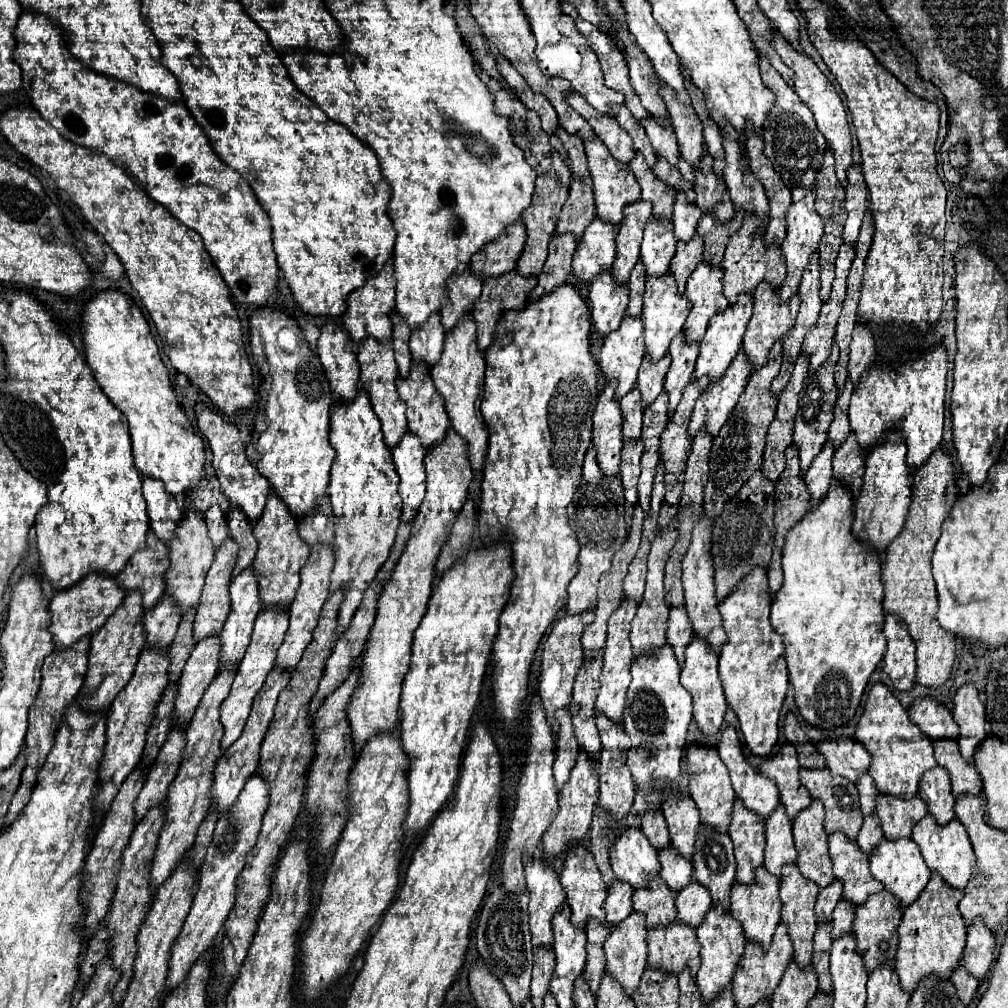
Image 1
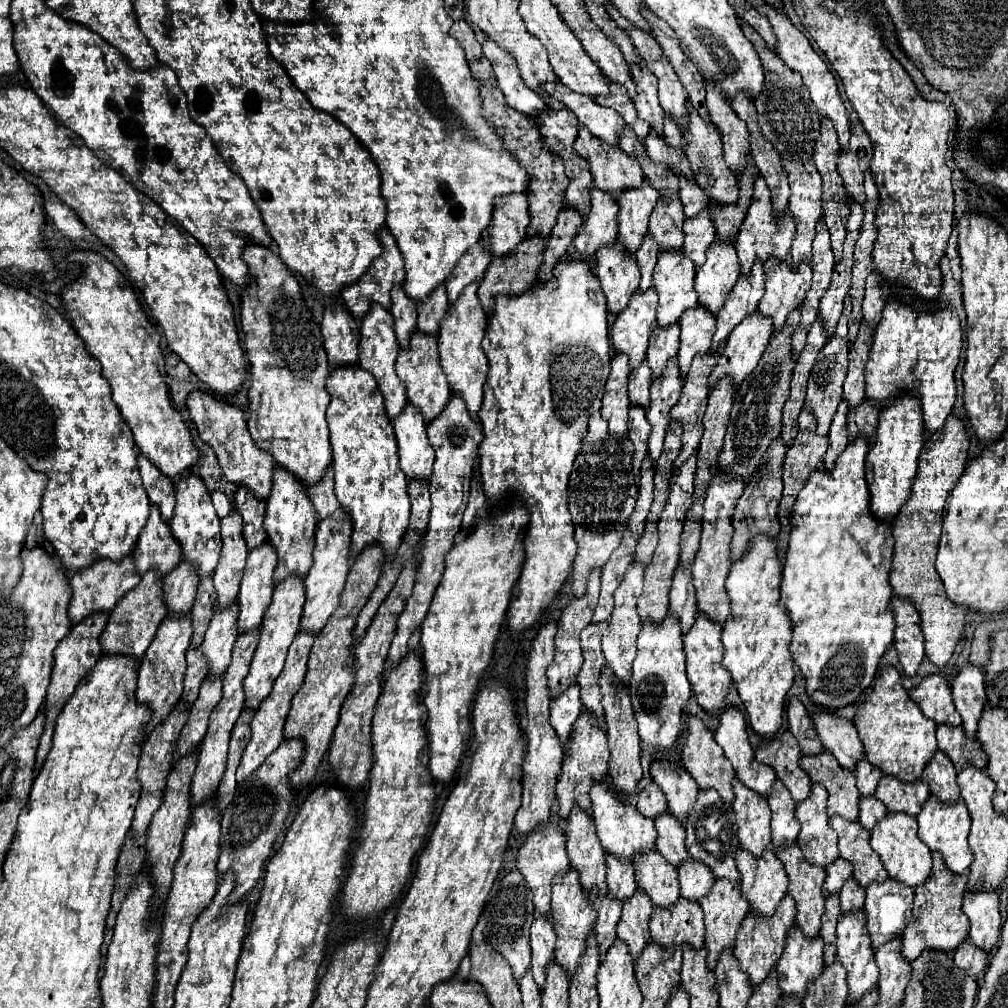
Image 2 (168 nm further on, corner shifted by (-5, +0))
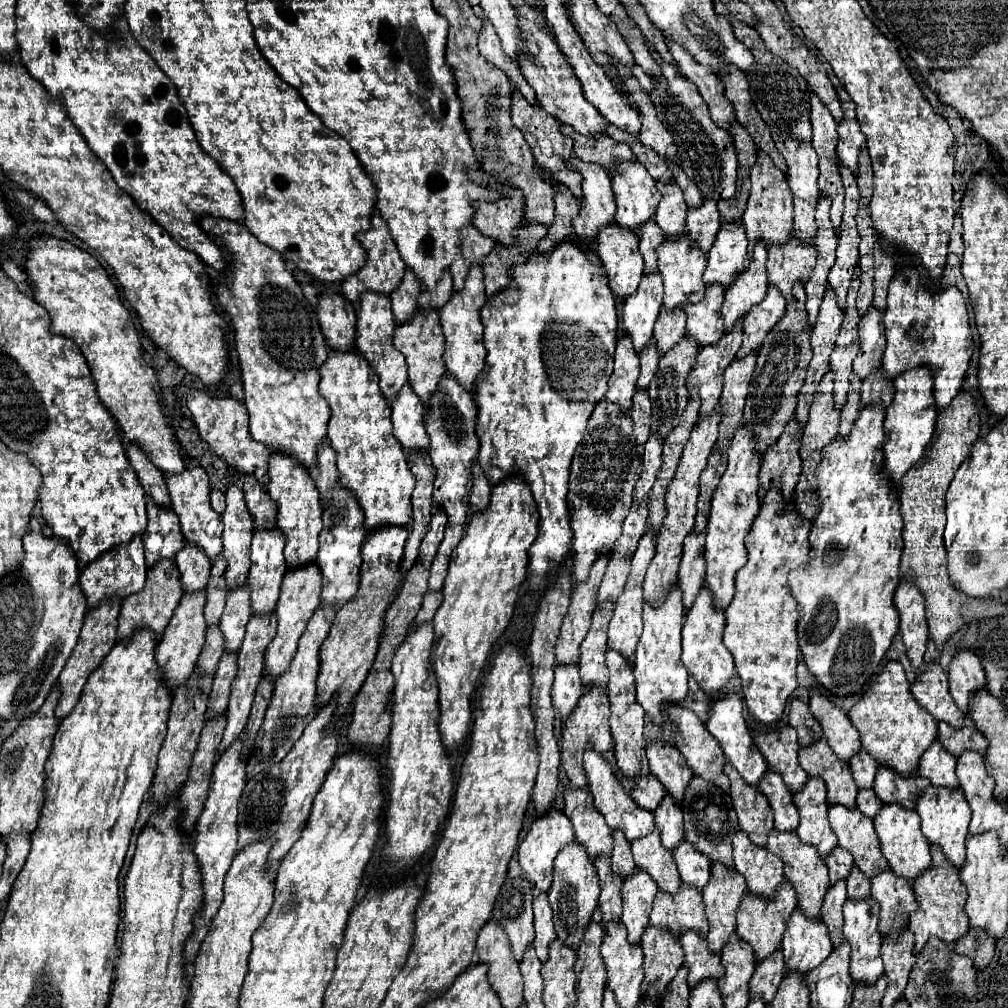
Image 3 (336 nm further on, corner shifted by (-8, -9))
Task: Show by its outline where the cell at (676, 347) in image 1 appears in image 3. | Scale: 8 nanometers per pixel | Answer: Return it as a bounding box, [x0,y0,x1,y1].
[684,283,724,345]

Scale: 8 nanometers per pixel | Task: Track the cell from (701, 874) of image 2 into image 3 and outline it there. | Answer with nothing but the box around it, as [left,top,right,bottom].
[674,841,710,887]

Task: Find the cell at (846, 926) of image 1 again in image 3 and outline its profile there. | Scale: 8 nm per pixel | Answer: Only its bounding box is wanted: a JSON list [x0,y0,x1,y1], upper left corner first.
[846,865,870,899]

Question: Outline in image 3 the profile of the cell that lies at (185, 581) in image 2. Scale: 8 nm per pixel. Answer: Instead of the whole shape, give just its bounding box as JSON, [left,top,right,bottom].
[176,543,212,593]

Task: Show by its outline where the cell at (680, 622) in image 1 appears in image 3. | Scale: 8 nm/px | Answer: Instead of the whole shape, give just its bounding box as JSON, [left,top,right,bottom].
[678,531,706,609]

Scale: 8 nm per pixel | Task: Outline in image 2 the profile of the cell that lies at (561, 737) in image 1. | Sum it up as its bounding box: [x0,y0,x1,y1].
[551,684,583,752]

